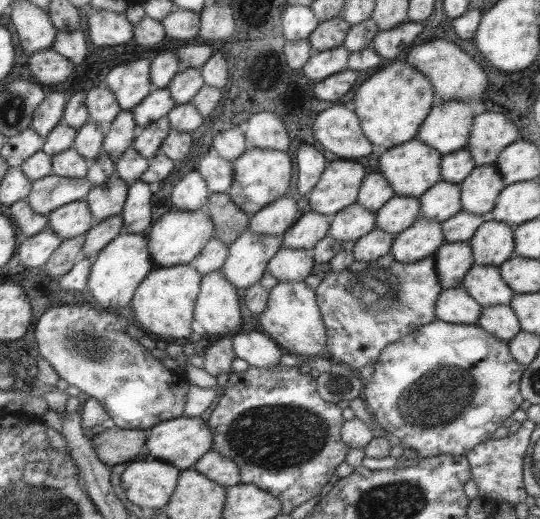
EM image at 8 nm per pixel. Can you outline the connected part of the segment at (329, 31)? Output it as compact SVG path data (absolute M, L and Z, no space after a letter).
M342 16L320 21L309 35L308 41L317 52L337 48L345 40L350 28L351 24Z

